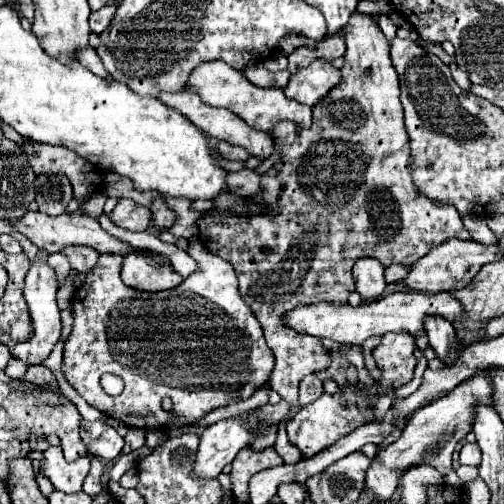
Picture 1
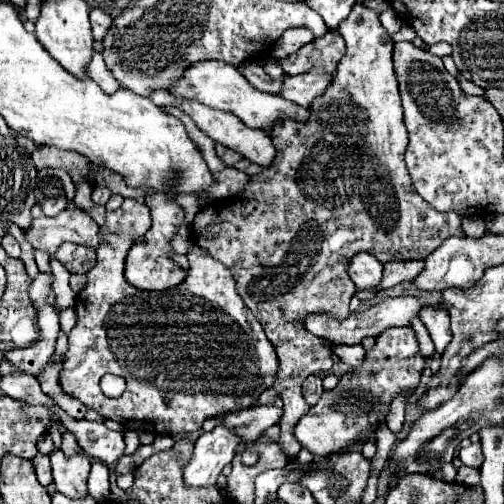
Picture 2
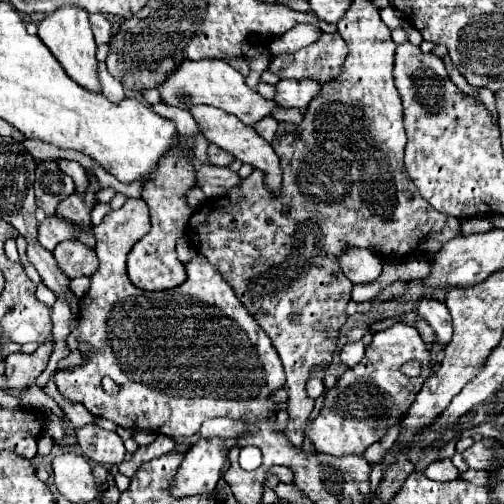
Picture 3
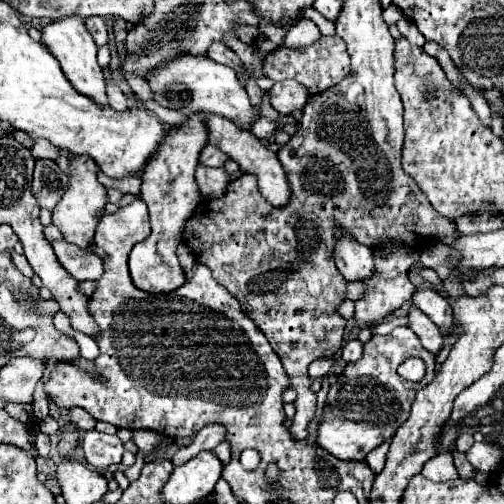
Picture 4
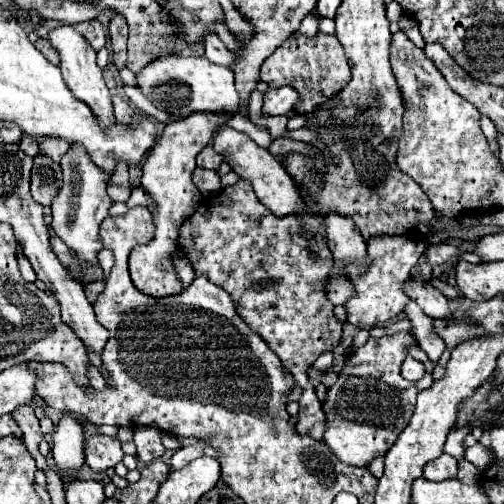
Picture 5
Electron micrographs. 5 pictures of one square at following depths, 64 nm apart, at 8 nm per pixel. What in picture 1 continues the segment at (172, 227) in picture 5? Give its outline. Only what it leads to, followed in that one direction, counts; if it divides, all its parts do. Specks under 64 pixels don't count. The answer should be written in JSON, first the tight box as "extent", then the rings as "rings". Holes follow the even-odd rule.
{"extent":[122,198,184,292],"rings":[[[156,198],[152,202],[152,208],[150,210],[152,210],[152,216],[154,216],[154,224],[158,228],[170,228],[174,224],[176,214],[166,206],[166,202],[162,198]],[[128,256],[122,264],[122,280],[126,286],[140,292],[160,292],[176,288],[184,278],[172,268],[152,264],[140,256]]]}

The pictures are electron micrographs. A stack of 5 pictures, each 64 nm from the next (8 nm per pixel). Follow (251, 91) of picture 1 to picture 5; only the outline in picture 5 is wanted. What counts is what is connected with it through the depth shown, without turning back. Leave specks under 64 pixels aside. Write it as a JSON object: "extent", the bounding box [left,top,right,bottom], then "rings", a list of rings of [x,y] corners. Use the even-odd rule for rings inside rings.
{"extent":[138,56,248,118],"rings":[[[164,56],[150,62],[138,74],[138,84],[144,96],[160,110],[174,114],[176,118],[186,118],[194,112],[216,112],[216,114],[240,114],[246,116],[248,108],[242,102],[236,86],[234,72],[226,66],[218,66],[204,56]]]}

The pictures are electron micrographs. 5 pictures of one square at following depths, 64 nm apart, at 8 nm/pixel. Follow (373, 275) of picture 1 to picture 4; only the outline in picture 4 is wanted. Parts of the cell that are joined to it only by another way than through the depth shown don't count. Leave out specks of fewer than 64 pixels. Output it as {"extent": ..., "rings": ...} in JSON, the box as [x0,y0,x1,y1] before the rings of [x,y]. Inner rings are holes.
{"extent":[334,236,376,282],"rings":[[[340,236],[336,244],[334,262],[348,282],[366,280],[376,272],[372,250],[364,248],[362,244],[356,244],[354,240],[348,240],[348,236]]]}

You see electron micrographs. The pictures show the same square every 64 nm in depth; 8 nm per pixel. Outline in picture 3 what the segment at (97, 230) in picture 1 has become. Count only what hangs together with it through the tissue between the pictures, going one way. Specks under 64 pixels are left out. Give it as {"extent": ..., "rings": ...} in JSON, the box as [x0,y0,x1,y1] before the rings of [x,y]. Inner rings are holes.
{"extent":[38,216,95,250],"rings":[[[50,216],[44,222],[38,224],[38,244],[46,250],[54,250],[64,240],[80,240],[82,244],[88,244],[88,248],[95,248],[94,226],[74,224],[62,216]]]}

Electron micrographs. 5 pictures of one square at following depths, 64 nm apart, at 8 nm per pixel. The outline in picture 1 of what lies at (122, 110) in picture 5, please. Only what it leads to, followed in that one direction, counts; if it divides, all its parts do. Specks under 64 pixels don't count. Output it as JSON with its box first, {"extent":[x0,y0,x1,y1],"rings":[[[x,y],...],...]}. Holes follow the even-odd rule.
{"extent":[76,46,110,76],"rings":[[[86,46],[86,48],[80,48],[80,50],[76,50],[76,58],[78,58],[78,62],[80,62],[80,64],[84,64],[88,70],[92,70],[92,72],[98,72],[100,76],[110,76],[110,74],[104,70],[104,66],[102,66],[100,58],[96,56],[96,50],[94,50],[94,48]]]}

